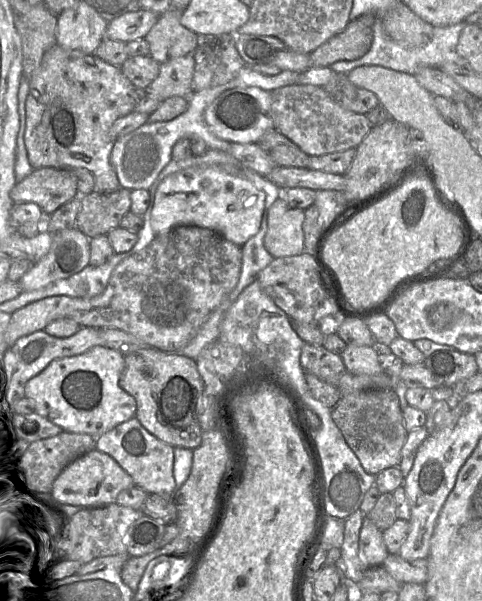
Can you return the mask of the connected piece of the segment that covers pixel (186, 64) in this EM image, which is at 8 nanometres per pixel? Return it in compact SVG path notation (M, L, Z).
M193 54L173 58L160 64L157 78L146 88L146 95L160 102L173 96L189 97L195 60Z

